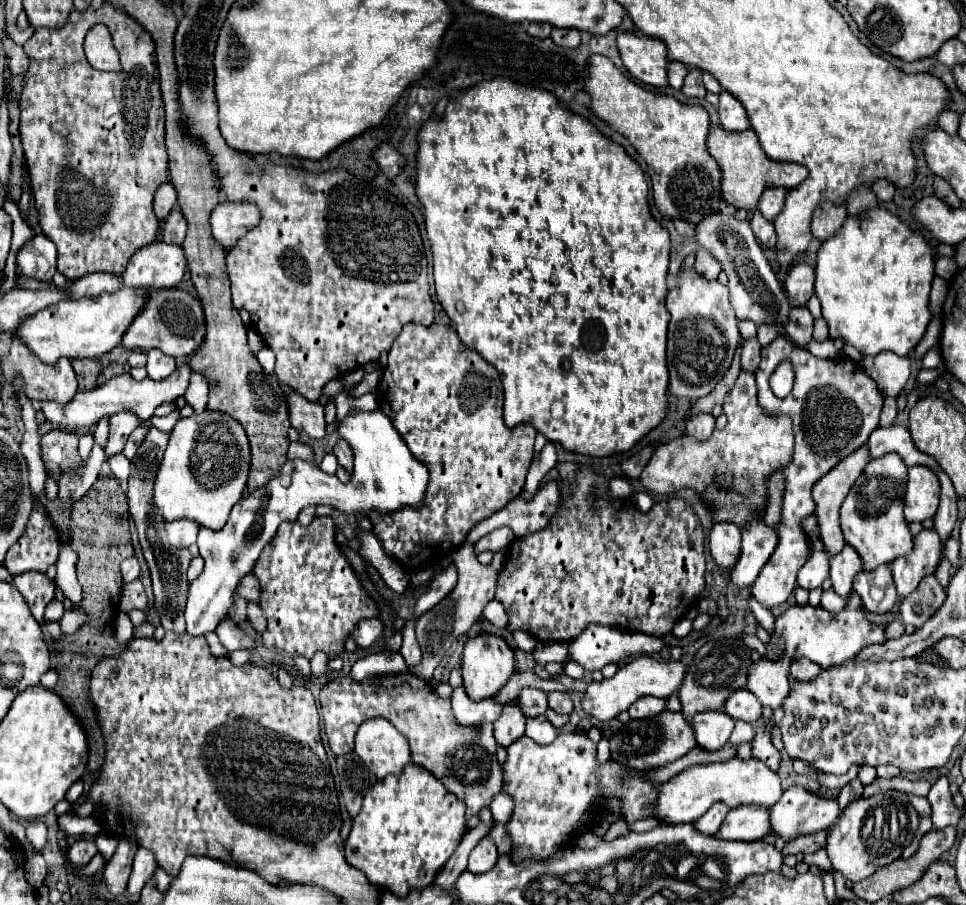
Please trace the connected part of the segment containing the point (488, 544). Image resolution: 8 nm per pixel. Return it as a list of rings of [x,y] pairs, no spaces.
[[[500,527],[500,529],[494,529],[488,535],[484,535],[478,543],[474,544],[474,551],[476,555],[482,553],[482,551],[492,551],[494,553],[502,551],[508,547],[508,543],[514,539],[514,533],[510,527]]]

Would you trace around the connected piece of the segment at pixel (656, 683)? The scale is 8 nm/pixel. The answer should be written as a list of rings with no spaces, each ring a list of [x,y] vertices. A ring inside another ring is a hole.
[[[640,655],[640,657],[634,657],[632,661],[620,665],[620,669],[614,677],[604,679],[602,683],[592,681],[582,699],[582,709],[588,715],[596,717],[598,721],[606,723],[606,721],[614,719],[620,711],[626,711],[638,697],[644,697],[644,695],[662,697],[662,699],[670,697],[674,691],[680,689],[684,675],[686,675],[686,665],[682,661],[658,661],[648,655]]]

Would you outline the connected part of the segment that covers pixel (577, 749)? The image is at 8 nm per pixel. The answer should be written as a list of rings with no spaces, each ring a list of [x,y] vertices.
[[[560,733],[550,745],[532,743],[532,739],[524,735],[506,751],[504,793],[508,793],[516,805],[506,823],[512,837],[510,859],[514,863],[522,863],[524,859],[546,861],[562,851],[574,841],[582,819],[592,813],[592,807],[602,799],[618,801],[622,819],[628,823],[652,815],[652,803],[656,803],[656,787],[660,787],[660,783],[652,781],[648,771],[632,771],[614,759],[598,763],[596,743],[584,733]]]

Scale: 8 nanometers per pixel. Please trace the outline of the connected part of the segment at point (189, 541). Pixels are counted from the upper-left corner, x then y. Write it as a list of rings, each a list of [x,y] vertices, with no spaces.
[[[178,519],[178,521],[166,523],[166,527],[164,527],[166,537],[168,537],[172,547],[190,547],[190,545],[194,545],[198,529],[200,527],[192,521],[188,521],[188,519]]]

